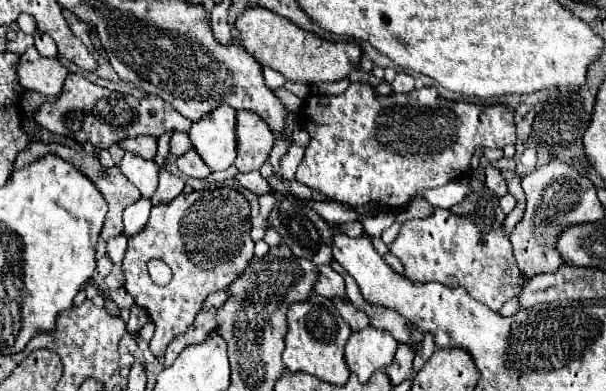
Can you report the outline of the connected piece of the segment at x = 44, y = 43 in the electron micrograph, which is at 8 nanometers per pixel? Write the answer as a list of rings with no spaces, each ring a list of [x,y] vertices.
[[[35,34],[35,48],[43,54],[43,56],[57,56],[57,46],[51,38],[47,38],[45,34]]]

